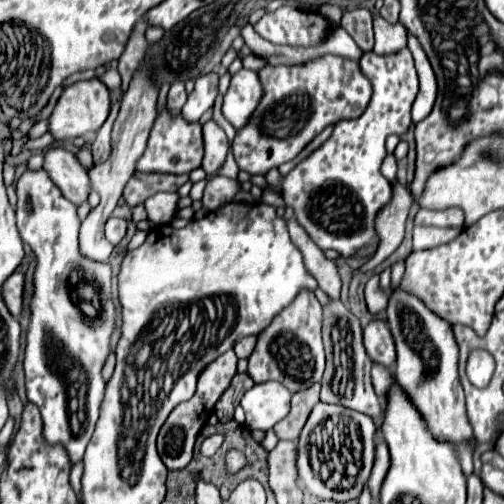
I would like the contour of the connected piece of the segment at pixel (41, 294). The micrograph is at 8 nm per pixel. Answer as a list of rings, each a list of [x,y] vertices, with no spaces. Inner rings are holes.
[[[26,169],[16,181],[16,225],[24,243],[32,247],[36,253],[36,273],[34,273],[34,299],[32,299],[32,319],[26,333],[26,355],[24,355],[24,371],[26,371],[26,391],[28,399],[40,409],[42,415],[42,435],[48,445],[62,445],[68,453],[72,465],[82,461],[84,449],[92,437],[94,425],[98,421],[98,407],[104,393],[104,379],[100,375],[104,359],[110,351],[110,333],[114,329],[114,305],[112,305],[112,269],[106,263],[86,261],[78,253],[78,229],[80,219],[76,215],[76,205],[70,203],[62,191],[54,185],[50,175],[44,169]],[[78,269],[82,273],[82,281],[92,281],[102,289],[101,307],[98,317],[82,314],[78,305],[70,296],[70,273]],[[72,395],[76,395],[76,405],[70,405]]]

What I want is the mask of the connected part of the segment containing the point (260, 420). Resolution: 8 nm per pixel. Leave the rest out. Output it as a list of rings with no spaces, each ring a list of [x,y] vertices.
[[[268,381],[254,385],[244,393],[240,405],[246,413],[244,425],[254,431],[272,429],[278,421],[282,421],[290,413],[292,393],[278,381]]]

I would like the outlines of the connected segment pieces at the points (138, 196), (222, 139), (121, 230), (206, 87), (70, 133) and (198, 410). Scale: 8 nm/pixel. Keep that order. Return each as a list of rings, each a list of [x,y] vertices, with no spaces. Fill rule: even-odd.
[[[134,173],[124,189],[124,199],[130,207],[144,203],[148,197],[160,191],[176,191],[180,185],[188,181],[188,175],[172,175],[172,173]]]
[[[208,121],[202,129],[204,129],[202,169],[206,171],[206,175],[216,175],[226,161],[226,155],[230,151],[230,141],[228,141],[226,133],[214,121]]]
[[[116,217],[108,219],[108,223],[106,223],[106,239],[112,245],[118,245],[120,239],[124,237],[124,233],[126,233],[126,219],[116,219]]]
[[[208,73],[204,77],[198,77],[194,91],[188,95],[186,105],[182,107],[182,117],[188,123],[192,121],[196,123],[204,115],[204,111],[214,105],[216,95],[218,95],[218,75]]]
[[[90,79],[90,81],[76,81],[74,85],[66,87],[64,93],[60,95],[52,115],[50,115],[50,133],[56,137],[56,141],[64,141],[64,139],[74,139],[86,133],[96,133],[108,113],[110,113],[112,101],[110,101],[110,91],[108,87],[100,81],[100,79]]]
[[[226,351],[224,355],[220,355],[218,359],[214,359],[198,377],[198,387],[196,387],[196,393],[192,399],[180,403],[172,413],[170,417],[166,419],[166,423],[162,425],[160,429],[160,435],[158,435],[158,453],[164,461],[164,465],[168,469],[184,469],[190,461],[192,461],[192,451],[194,451],[194,443],[196,443],[196,437],[200,433],[200,429],[206,425],[216,401],[220,399],[220,395],[228,389],[232,377],[236,375],[236,355],[234,351]]]

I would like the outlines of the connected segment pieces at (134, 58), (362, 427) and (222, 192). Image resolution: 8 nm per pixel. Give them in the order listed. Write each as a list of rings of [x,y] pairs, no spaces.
[[[138,21],[138,25],[134,27],[134,33],[126,45],[126,51],[122,53],[122,57],[118,59],[118,71],[122,75],[122,87],[126,89],[128,83],[132,81],[132,75],[134,71],[140,67],[142,59],[144,59],[144,53],[146,53],[146,39],[144,39],[144,31],[148,29],[148,25],[142,25]]]
[[[318,403],[306,421],[298,443],[298,473],[308,493],[338,503],[358,499],[374,465],[374,435],[376,425],[368,415],[350,411],[342,405]]]
[[[216,175],[208,181],[206,189],[204,189],[204,197],[202,197],[202,205],[208,211],[214,211],[226,203],[230,203],[234,199],[234,195],[240,191],[240,183],[222,175]]]

